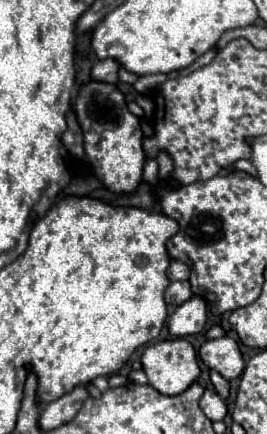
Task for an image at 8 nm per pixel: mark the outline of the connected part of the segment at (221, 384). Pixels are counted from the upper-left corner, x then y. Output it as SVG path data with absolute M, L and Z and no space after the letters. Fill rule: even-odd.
M209 370L209 378L211 378L217 394L219 394L221 398L227 398L227 394L229 394L229 382L227 382L219 372L215 372L215 370Z

